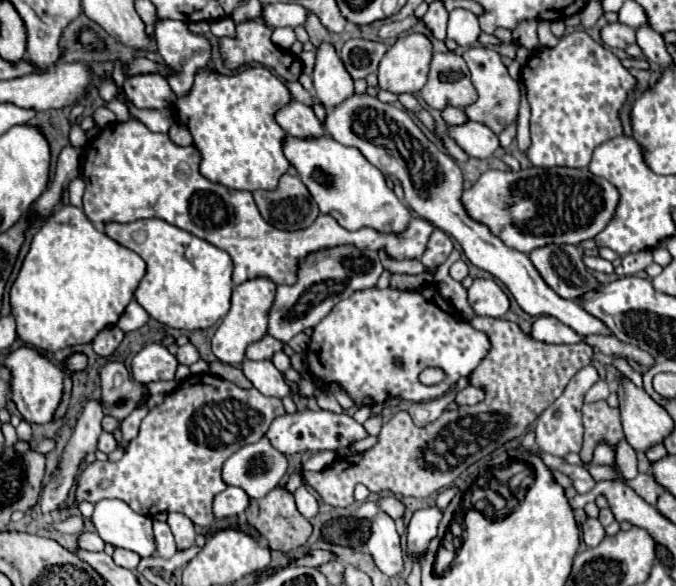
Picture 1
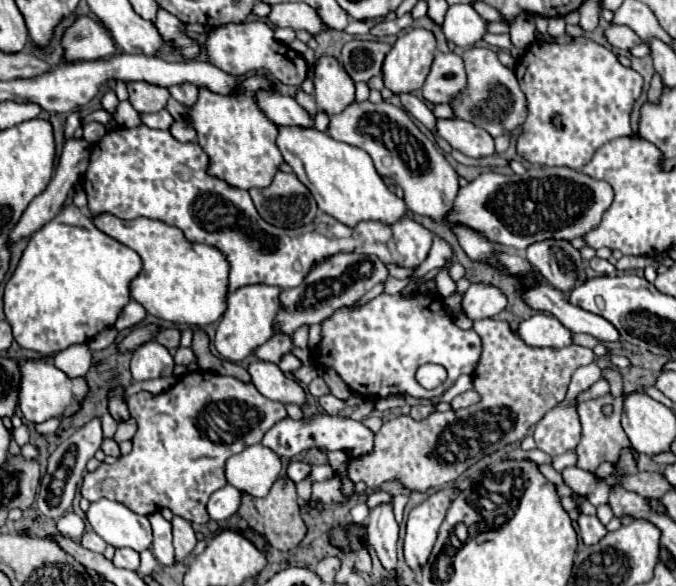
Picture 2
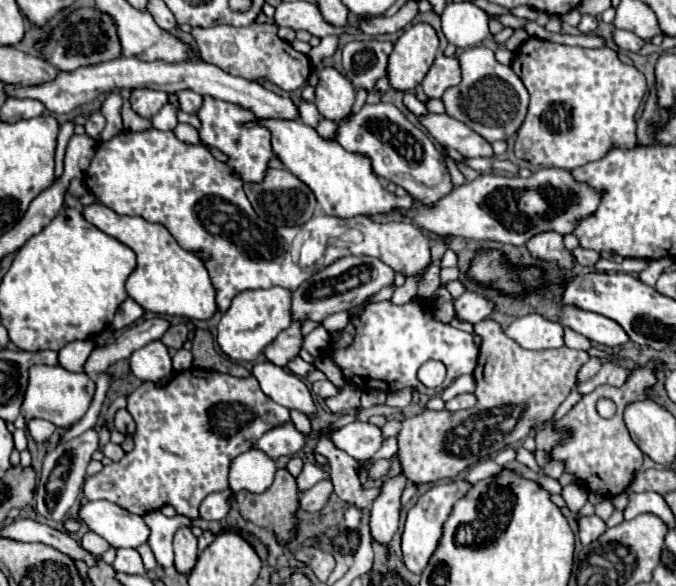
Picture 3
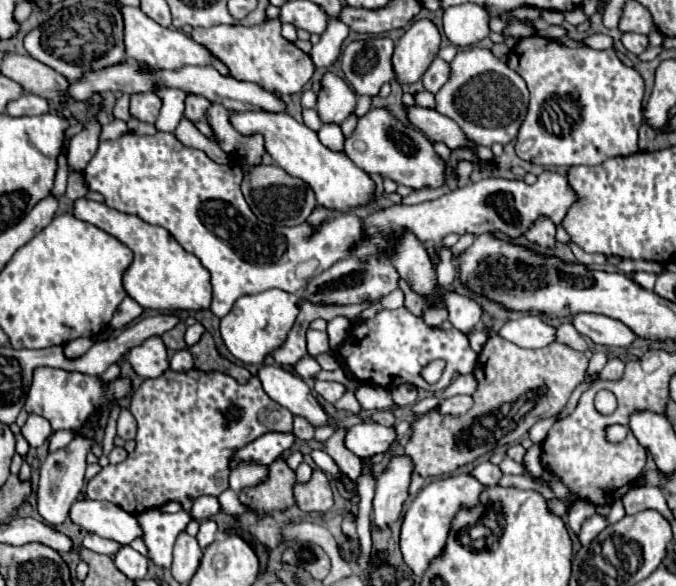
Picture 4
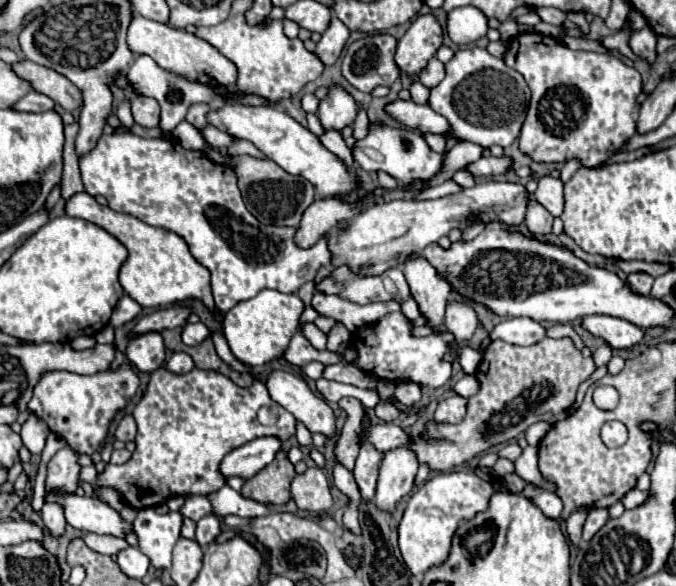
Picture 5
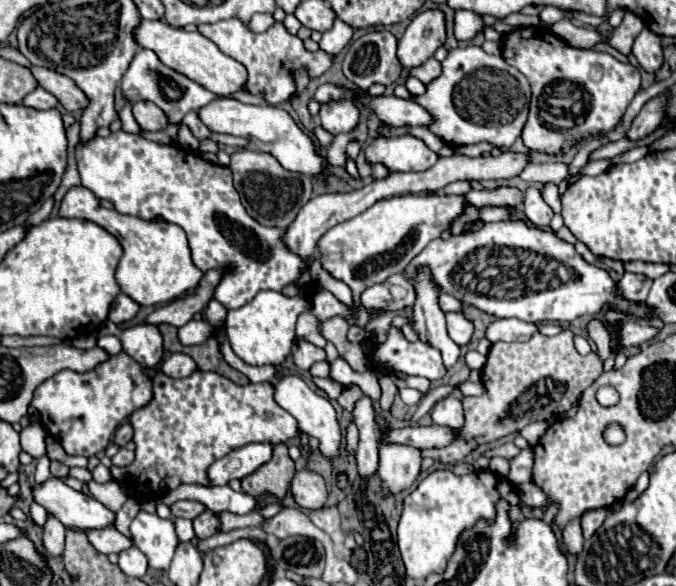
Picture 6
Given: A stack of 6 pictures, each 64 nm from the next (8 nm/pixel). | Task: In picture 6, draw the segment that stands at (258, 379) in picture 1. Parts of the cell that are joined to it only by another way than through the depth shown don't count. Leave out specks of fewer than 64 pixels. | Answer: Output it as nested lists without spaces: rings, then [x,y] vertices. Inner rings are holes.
[[[282,376],[278,380],[278,384],[274,384],[276,388],[276,402],[288,410],[296,420],[298,420],[298,426],[304,434],[316,438],[320,442],[320,454],[326,458],[326,460],[334,460],[338,454],[340,454],[340,442],[342,442],[342,432],[340,432],[340,426],[338,426],[338,420],[336,420],[336,412],[330,404],[328,398],[324,396],[318,396],[316,392],[312,392],[306,382],[300,378],[300,376]]]

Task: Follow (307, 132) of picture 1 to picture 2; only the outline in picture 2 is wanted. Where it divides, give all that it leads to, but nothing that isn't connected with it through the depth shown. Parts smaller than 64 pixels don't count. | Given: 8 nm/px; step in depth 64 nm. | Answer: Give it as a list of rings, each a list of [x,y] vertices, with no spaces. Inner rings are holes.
[[[258,90],[254,94],[254,98],[256,98],[256,106],[274,124],[304,124],[304,128],[314,126],[310,116],[290,96],[282,96],[282,94],[270,92],[270,90]]]

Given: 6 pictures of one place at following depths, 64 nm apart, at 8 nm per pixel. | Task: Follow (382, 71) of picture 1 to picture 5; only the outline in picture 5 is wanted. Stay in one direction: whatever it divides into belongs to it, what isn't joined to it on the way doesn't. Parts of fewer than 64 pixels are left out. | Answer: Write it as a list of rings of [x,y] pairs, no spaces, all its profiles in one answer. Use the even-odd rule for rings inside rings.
[[[432,14],[418,16],[406,34],[398,40],[396,64],[402,72],[416,76],[424,64],[436,54],[442,46],[442,26]]]

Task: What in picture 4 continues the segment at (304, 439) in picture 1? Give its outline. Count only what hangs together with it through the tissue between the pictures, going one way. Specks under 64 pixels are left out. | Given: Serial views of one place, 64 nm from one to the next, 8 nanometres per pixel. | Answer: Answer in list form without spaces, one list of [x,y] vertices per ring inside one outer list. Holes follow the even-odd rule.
[[[360,422],[348,428],[344,442],[356,456],[364,458],[364,456],[388,452],[388,448],[396,442],[396,430],[376,422],[372,424]],[[268,432],[260,438],[256,438],[252,444],[246,444],[244,448],[236,450],[230,458],[230,468],[236,468],[240,462],[252,462],[260,466],[272,464],[272,460],[280,458],[284,450],[290,450],[294,444],[294,434],[282,434],[282,432]]]

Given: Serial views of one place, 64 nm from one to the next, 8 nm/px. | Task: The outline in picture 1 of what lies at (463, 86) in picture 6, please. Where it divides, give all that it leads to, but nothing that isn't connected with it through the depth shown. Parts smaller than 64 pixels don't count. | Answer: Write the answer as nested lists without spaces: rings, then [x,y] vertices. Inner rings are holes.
[[[472,46],[462,54],[464,62],[470,68],[470,78],[476,88],[476,102],[464,108],[464,114],[472,122],[480,122],[488,126],[492,132],[500,134],[508,124],[516,122],[518,118],[518,106],[520,106],[520,88],[518,82],[508,74],[506,66],[500,60],[500,54],[496,50],[484,48],[484,46]]]

